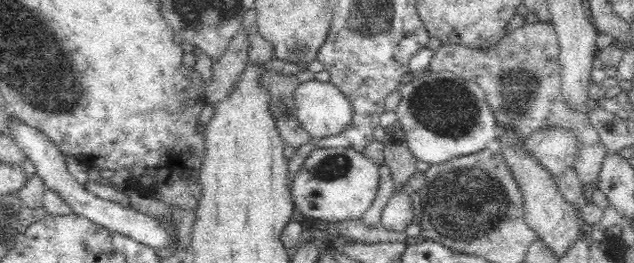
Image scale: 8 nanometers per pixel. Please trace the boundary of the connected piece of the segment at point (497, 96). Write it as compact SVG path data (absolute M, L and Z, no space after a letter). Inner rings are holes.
M538 21L525 24L510 31L488 52L470 49L464 45L445 45L438 48L430 65L425 70L433 73L449 72L466 80L478 83L484 91L486 102L496 118L498 131L504 126L512 126L518 140L526 139L531 133L543 127L566 127L575 132L578 143L576 171L581 188L588 193L587 202L592 202L592 193L598 189L598 175L607 157L606 147L598 136L587 112L574 110L568 106L561 94L561 66L559 65L559 42L555 28L548 22Z

